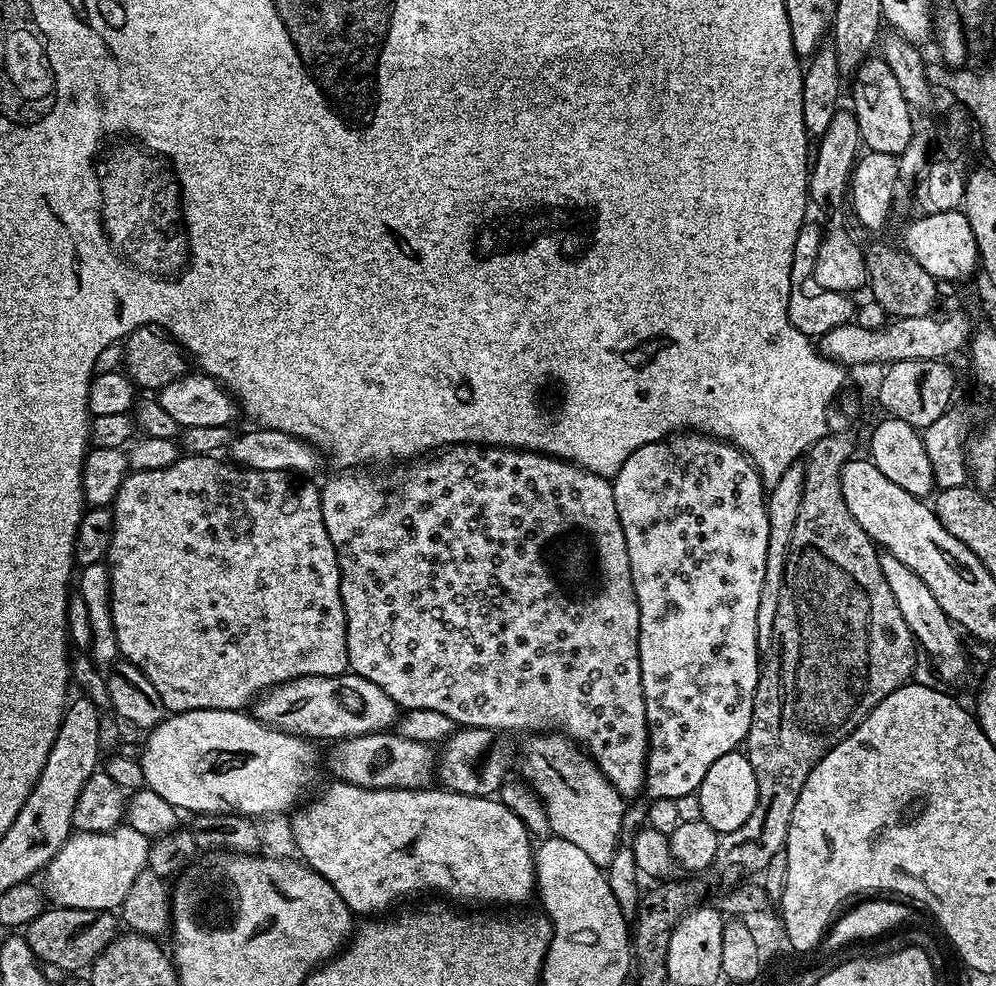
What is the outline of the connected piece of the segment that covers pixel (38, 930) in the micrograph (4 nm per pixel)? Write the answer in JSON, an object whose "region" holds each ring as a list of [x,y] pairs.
{"region":[[[52,906],[44,909],[25,927],[24,935],[34,957],[41,963],[58,966],[62,970],[78,970],[89,967],[115,938],[118,930],[116,922],[118,924],[117,917],[112,912]]]}

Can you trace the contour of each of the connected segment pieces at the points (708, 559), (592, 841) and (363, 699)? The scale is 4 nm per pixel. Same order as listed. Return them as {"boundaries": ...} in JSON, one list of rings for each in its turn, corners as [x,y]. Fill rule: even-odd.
{"boundaries":[[[[681,430],[663,440],[656,440],[652,444],[634,449],[611,481],[622,534],[626,538],[632,589],[636,595],[640,615],[638,658],[642,670],[642,694],[646,702],[648,728],[644,792],[646,796],[649,795],[649,799],[676,800],[685,794],[696,792],[710,766],[723,754],[735,751],[747,739],[753,718],[754,694],[762,667],[762,653],[756,645],[756,611],[762,582],[766,578],[766,546],[770,546],[766,484],[764,488],[760,479],[762,479],[760,469],[753,466],[744,449],[736,448],[718,436],[705,434],[699,430]]],[[[532,734],[524,744],[523,779],[535,785],[537,795],[547,805],[549,826],[555,835],[574,842],[574,846],[582,846],[582,850],[593,854],[612,852],[616,848],[616,835],[620,832],[620,823],[624,820],[625,797],[614,790],[614,786],[600,773],[600,767],[592,757],[569,740],[563,734]]],[[[353,672],[342,675],[306,675],[290,679],[262,692],[253,701],[250,714],[261,723],[297,737],[334,742],[370,733],[378,722],[395,723],[398,706],[380,686]]]]}

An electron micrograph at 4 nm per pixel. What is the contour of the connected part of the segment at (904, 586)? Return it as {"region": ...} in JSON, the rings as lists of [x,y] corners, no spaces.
{"region":[[[881,551],[879,555],[882,574],[890,585],[890,591],[894,593],[894,602],[898,602],[898,610],[902,610],[902,618],[906,618],[906,626],[912,631],[917,645],[923,651],[925,648],[936,659],[936,672],[942,679],[962,679],[968,672],[968,656],[964,653],[957,625],[953,624],[946,610],[938,606],[938,598],[930,594],[930,586],[926,586],[926,582],[922,582],[922,578],[918,578],[918,574],[906,566],[906,562],[898,562],[898,558],[889,552]]]}

